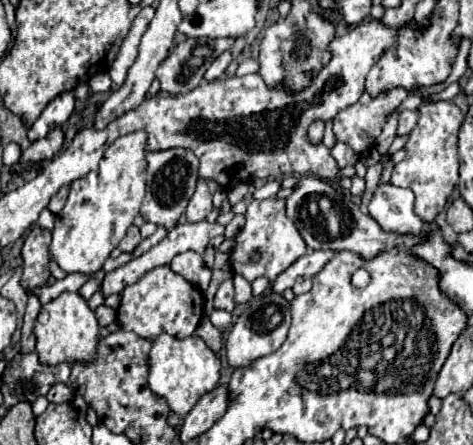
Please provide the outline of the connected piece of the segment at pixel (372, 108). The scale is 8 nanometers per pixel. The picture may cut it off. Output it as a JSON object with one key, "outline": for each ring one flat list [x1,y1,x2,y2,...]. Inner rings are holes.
{"outline":[[394,89,388,97,378,97,372,101,368,93,360,97,356,105,350,105,334,119,334,135,338,141,348,143,356,153,368,149,380,135,388,115,400,105,408,93,404,89]]}

